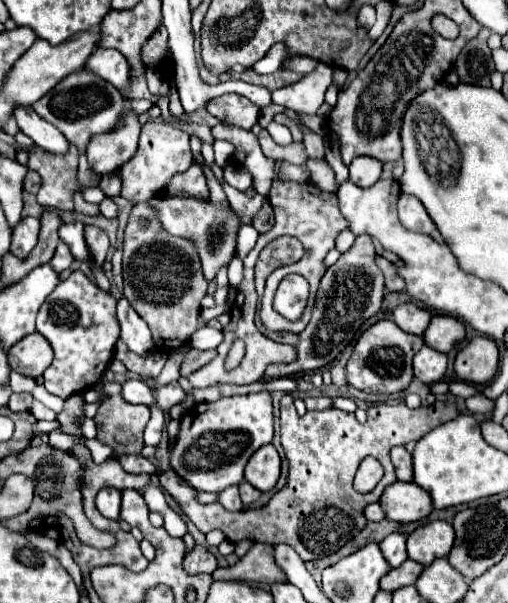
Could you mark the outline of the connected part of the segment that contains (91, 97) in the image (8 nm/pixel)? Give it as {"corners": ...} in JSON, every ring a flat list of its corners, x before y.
{"corners":[[80,70,80,72,66,76,62,82,58,82,58,86,54,86,54,90,50,90,50,94,44,94,38,102,34,102,32,108,44,120,54,124,66,136,66,140,70,140,74,146,78,146,78,150,80,150,78,182,82,188,94,188,94,186,98,186,100,180,98,180,98,174,90,170,86,154,84,154,88,140,94,134,114,130,114,126,118,126,118,122,122,118,122,110,126,110,126,106,132,106,132,110,138,110,138,114,142,114,142,112,150,110,154,106,154,102,122,98,120,92,114,86,110,86,106,80,98,78,96,74,90,74,88,70]]}

